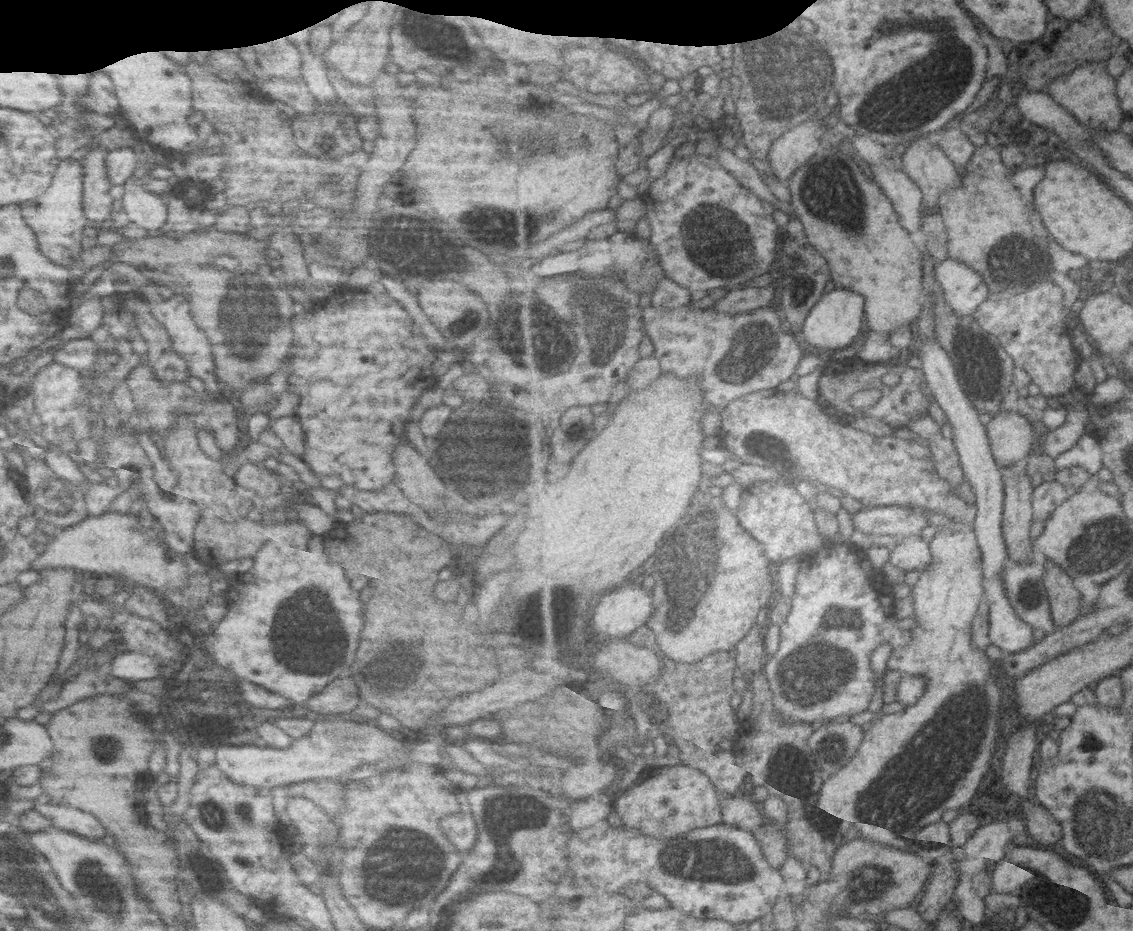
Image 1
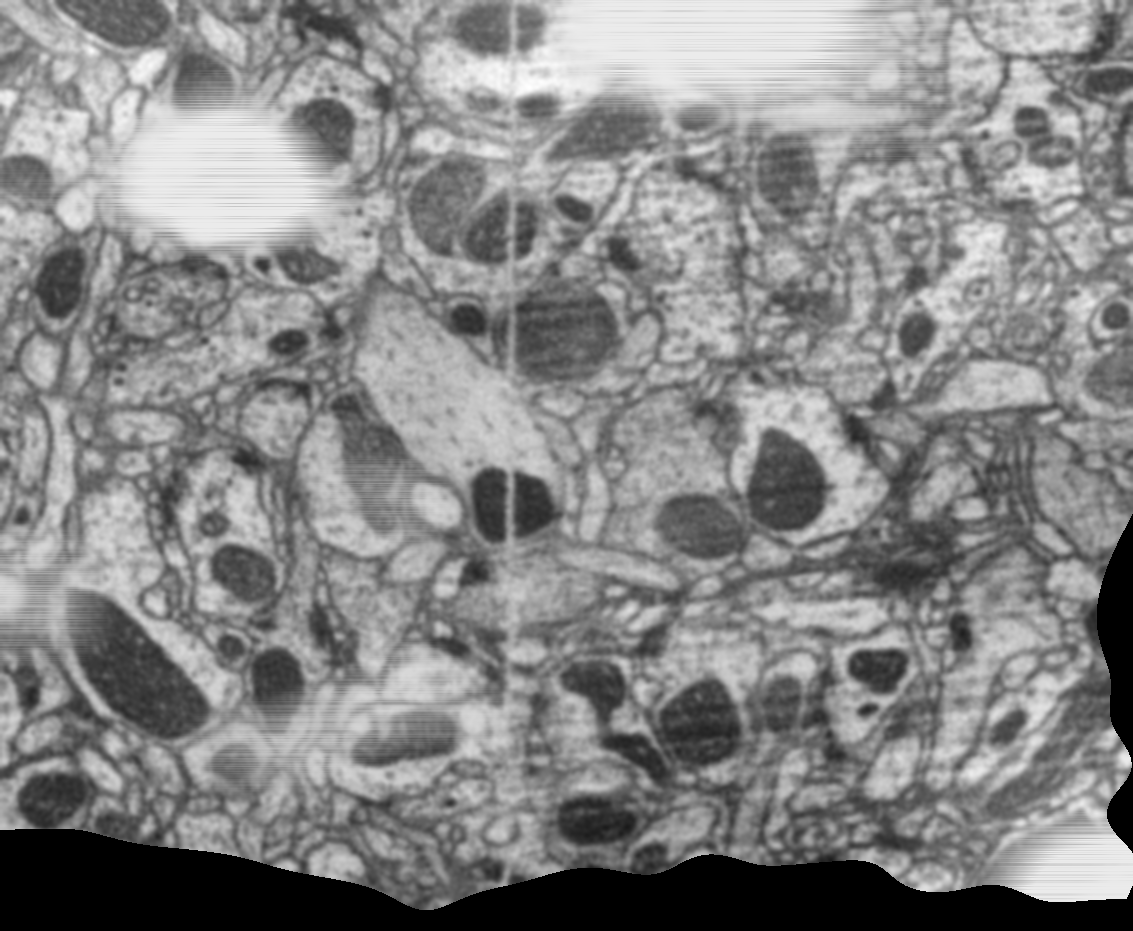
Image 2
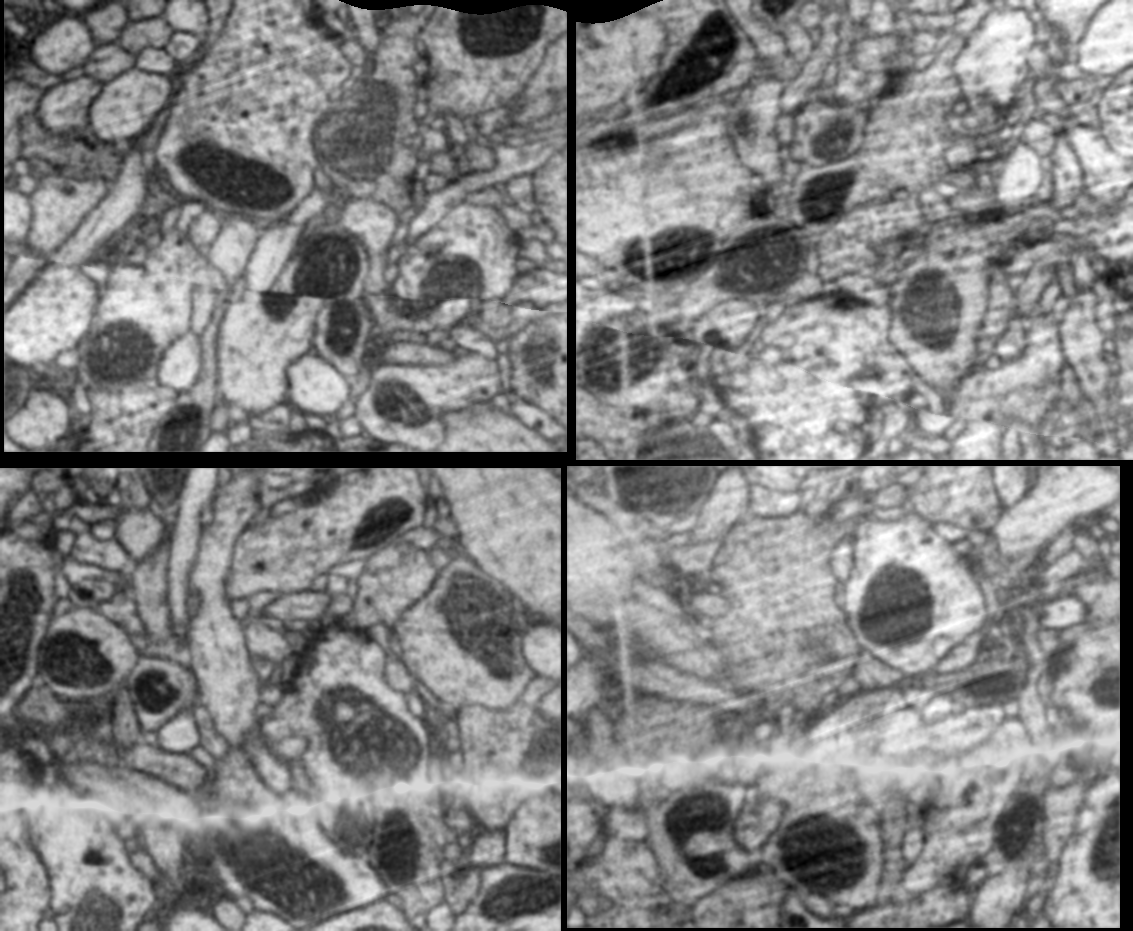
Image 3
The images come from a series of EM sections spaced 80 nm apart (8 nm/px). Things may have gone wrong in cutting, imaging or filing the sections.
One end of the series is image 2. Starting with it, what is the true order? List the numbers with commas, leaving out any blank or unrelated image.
2, 1, 3

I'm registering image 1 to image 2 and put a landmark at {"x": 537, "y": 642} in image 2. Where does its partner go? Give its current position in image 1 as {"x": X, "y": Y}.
{"x": 565, "y": 774}

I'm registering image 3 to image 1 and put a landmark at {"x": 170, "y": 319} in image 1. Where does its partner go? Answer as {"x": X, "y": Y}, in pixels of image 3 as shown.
{"x": 1007, "y": 299}

